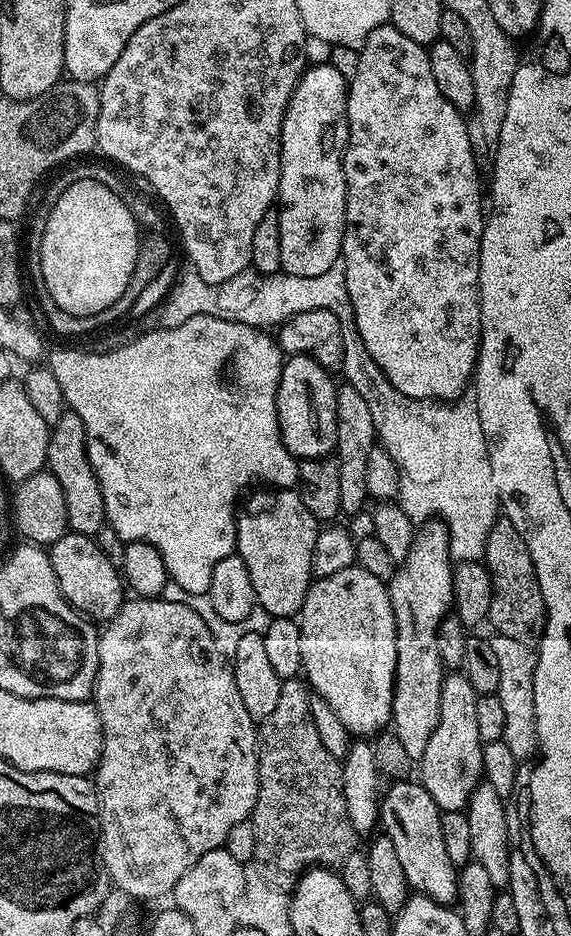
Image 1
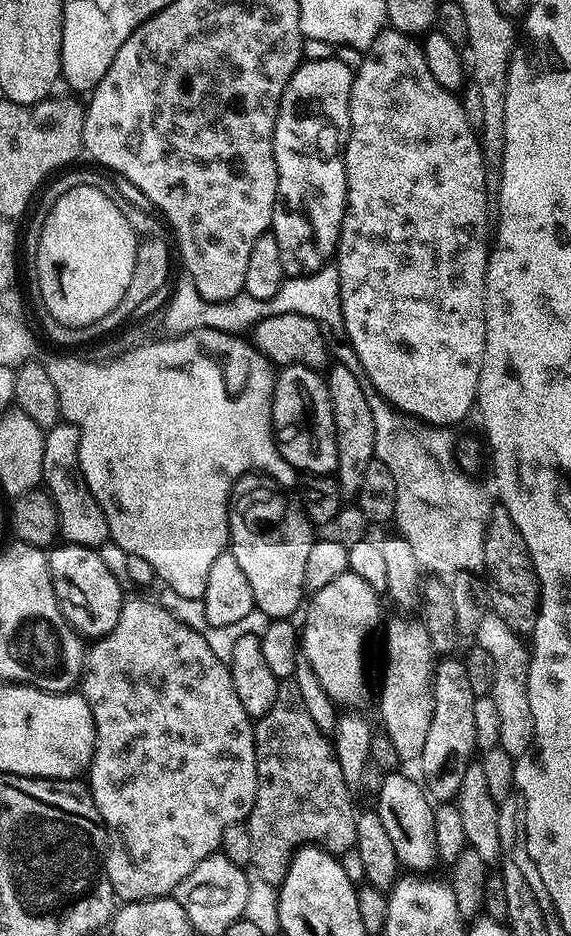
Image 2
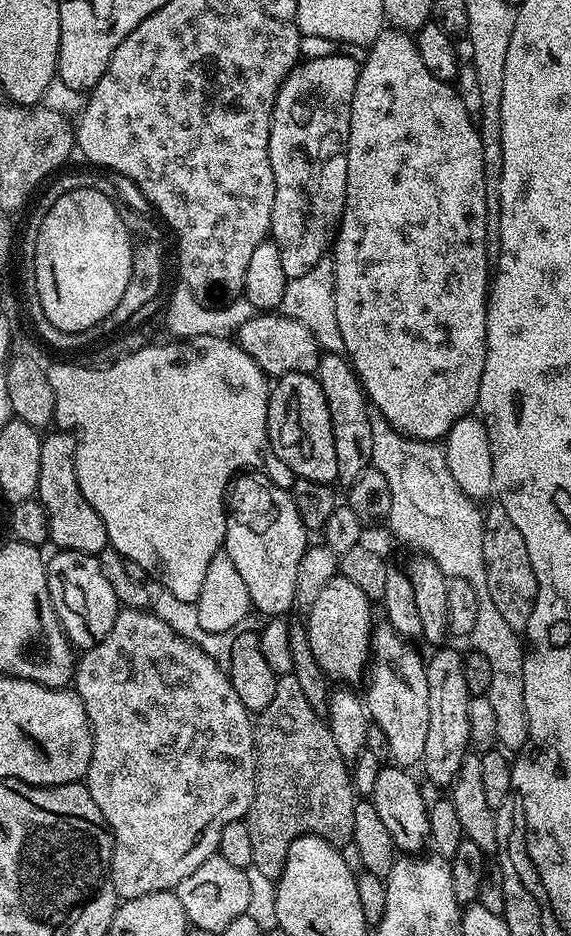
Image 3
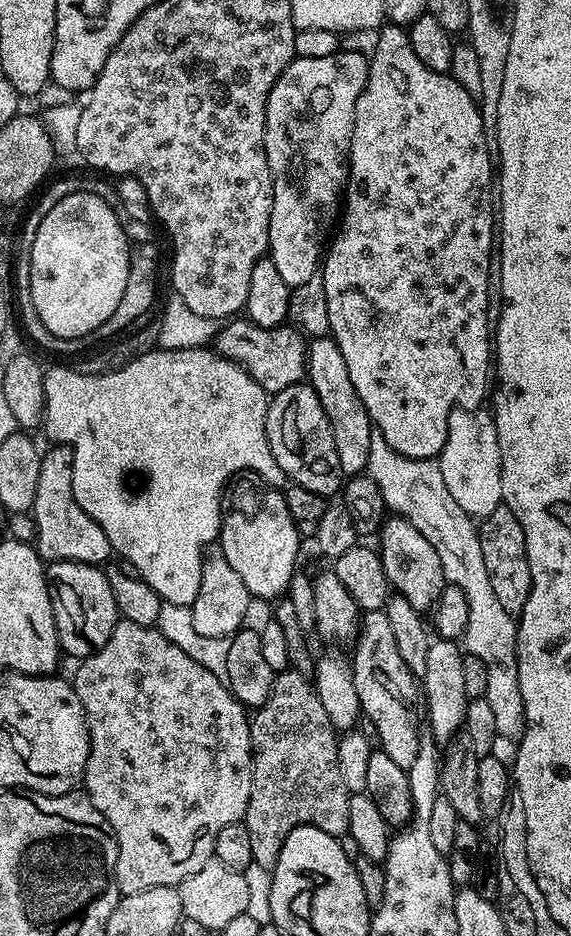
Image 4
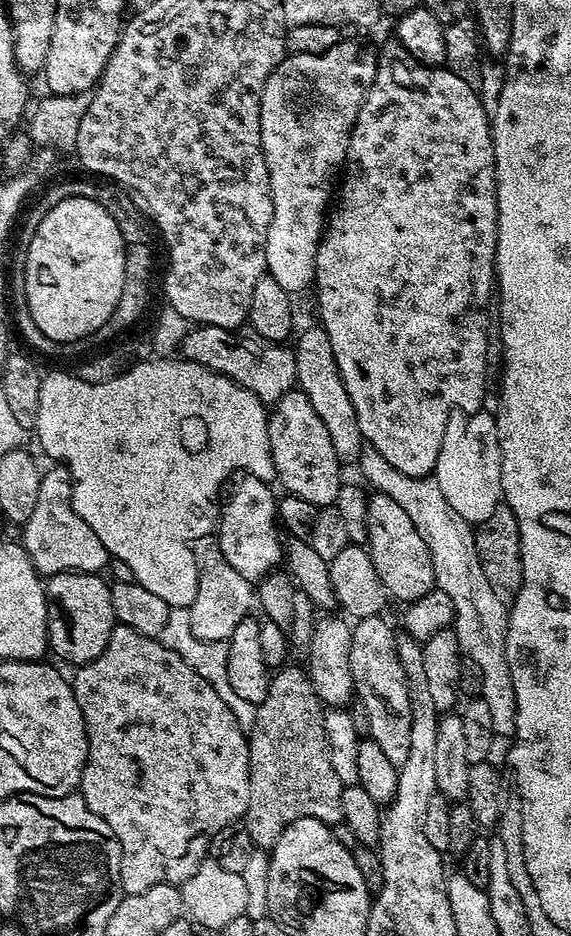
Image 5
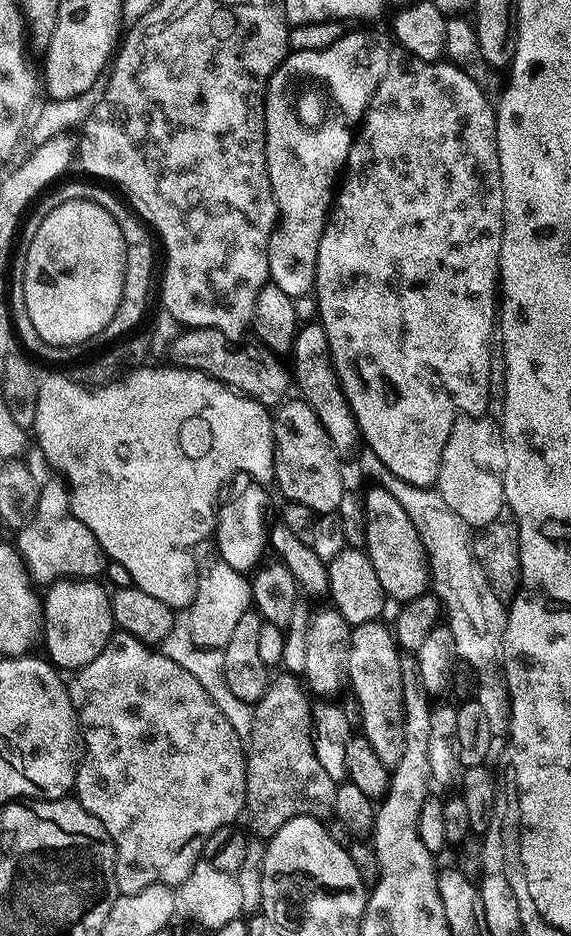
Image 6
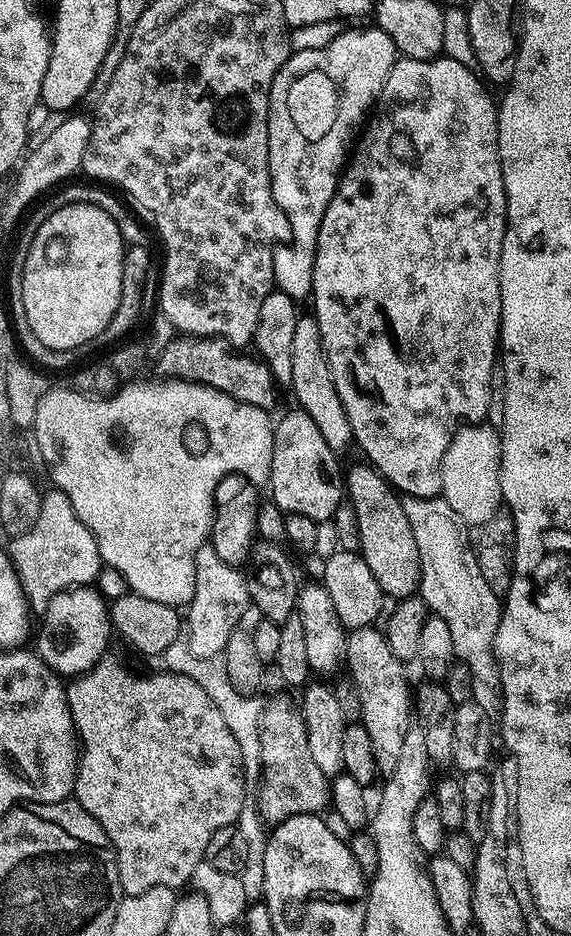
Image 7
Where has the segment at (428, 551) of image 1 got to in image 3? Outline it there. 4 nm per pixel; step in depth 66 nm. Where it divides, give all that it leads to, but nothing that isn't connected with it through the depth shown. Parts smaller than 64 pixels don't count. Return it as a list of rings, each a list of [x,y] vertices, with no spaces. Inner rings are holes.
[[[399,635],[389,637],[388,649],[376,660],[376,668],[380,672],[374,673],[368,684],[366,711],[371,723],[380,727],[386,736],[391,763],[412,770],[424,759],[426,730],[430,730],[430,686],[426,686],[426,660]]]

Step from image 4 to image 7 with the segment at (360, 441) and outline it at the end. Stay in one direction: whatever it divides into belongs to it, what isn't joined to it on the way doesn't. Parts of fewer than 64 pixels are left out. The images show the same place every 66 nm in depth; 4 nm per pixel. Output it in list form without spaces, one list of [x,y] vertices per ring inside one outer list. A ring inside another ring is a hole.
[[[301,314],[298,326],[294,326],[294,342],[290,349],[290,374],[292,383],[290,391],[296,395],[299,411],[310,414],[310,419],[318,426],[326,446],[338,454],[344,454],[348,444],[353,443],[350,430],[350,418],[346,418],[346,410],[342,406],[342,398],[338,398],[338,390],[334,390],[334,378],[330,374],[330,366],[326,362],[326,354],[322,346],[322,334],[318,330],[315,315]]]

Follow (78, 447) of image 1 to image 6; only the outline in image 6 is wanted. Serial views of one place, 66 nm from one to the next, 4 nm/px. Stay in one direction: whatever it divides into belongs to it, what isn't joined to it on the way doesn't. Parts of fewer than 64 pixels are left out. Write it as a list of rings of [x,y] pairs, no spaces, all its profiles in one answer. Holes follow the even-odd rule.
[[[45,479],[41,483],[34,518],[30,518],[28,525],[15,533],[14,539],[14,547],[29,577],[42,586],[73,578],[96,578],[106,568],[106,557],[98,538],[94,538],[92,531],[73,514],[72,497],[63,479],[55,479]]]

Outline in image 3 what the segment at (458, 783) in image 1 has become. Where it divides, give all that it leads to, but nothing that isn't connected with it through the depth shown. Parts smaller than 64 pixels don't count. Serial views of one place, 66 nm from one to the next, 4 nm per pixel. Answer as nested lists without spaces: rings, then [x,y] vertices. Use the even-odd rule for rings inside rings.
[[[440,646],[431,657],[427,657],[426,686],[430,686],[430,730],[426,730],[426,750],[422,761],[422,769],[432,784],[451,785],[460,773],[470,745],[470,702],[472,694],[466,686],[463,674],[464,656],[456,653],[449,646]]]

